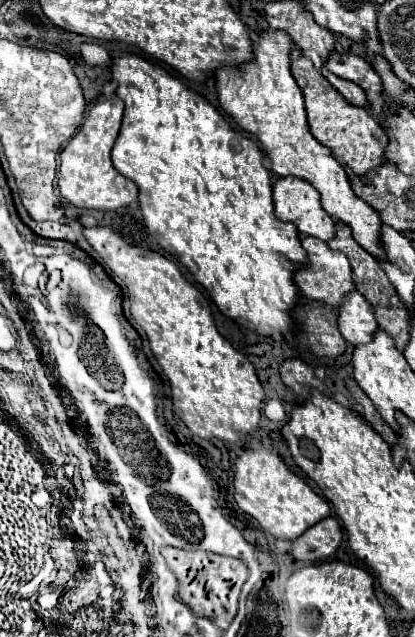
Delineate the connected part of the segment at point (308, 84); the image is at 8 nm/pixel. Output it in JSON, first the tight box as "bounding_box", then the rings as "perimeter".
{"bounding_box":[291,56,389,176],"perimeter":[[[299,56],[297,60],[293,60],[291,72],[305,96],[307,120],[313,136],[323,146],[331,148],[337,162],[347,164],[355,174],[361,174],[361,176],[367,174],[371,168],[381,166],[385,160],[385,148],[389,144],[389,138],[385,138],[385,130],[381,128],[381,124],[365,108],[357,108],[345,102],[345,98],[337,94],[333,86],[329,86],[329,80],[313,66],[309,58]]]}

